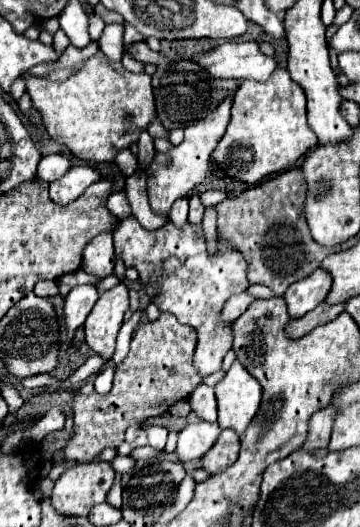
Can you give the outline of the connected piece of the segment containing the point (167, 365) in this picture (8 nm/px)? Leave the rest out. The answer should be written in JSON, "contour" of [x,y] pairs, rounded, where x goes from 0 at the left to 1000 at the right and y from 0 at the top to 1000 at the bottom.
{"contour":[[[450,594],[433,609],[383,617],[367,636],[356,677],[322,696],[311,742],[294,750],[206,750],[200,787],[211,799],[200,829],[167,852],[172,871],[211,879],[256,875],[283,860],[283,852],[333,848],[361,806],[394,803],[417,791],[444,791],[483,765],[522,753],[556,731],[556,715],[533,696],[544,647],[544,624],[494,613],[472,594]]]}

